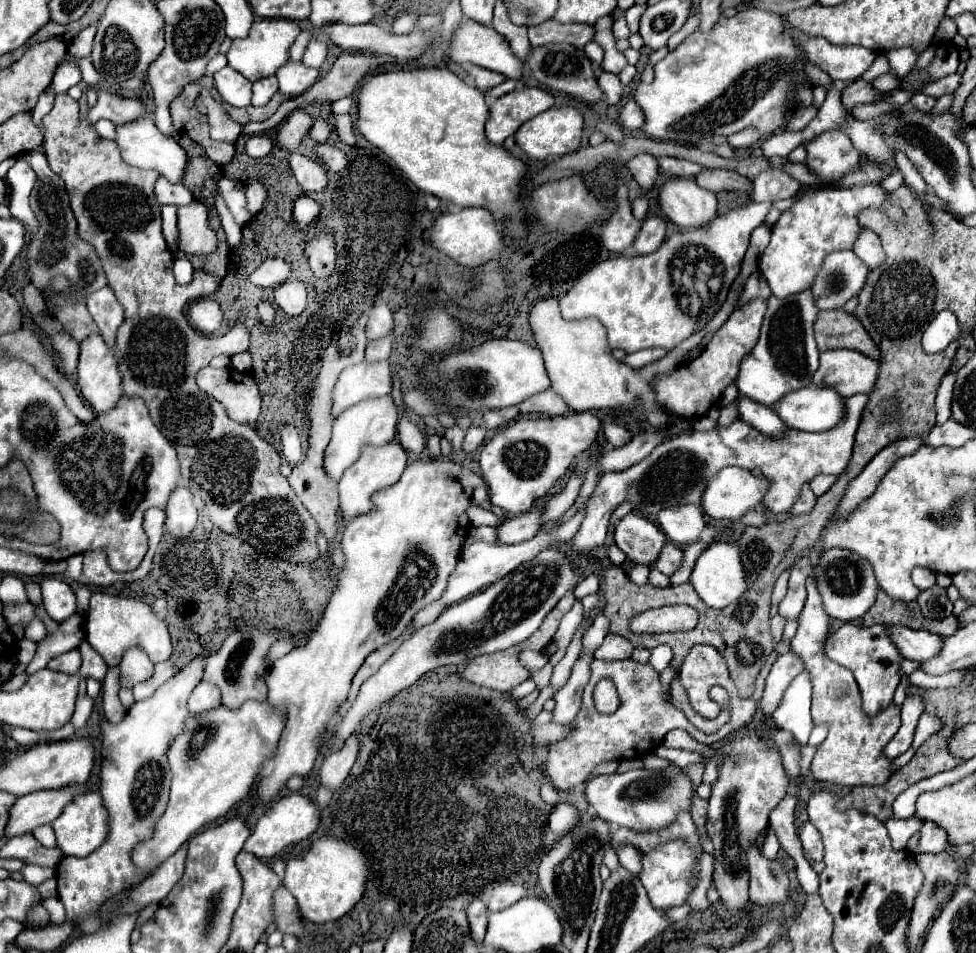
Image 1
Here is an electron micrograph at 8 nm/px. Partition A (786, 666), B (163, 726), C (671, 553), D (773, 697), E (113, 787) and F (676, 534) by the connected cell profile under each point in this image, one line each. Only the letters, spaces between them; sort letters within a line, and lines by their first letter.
A D
B E
C
F

